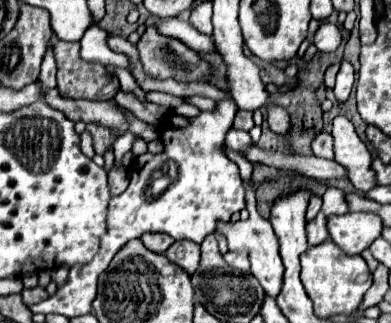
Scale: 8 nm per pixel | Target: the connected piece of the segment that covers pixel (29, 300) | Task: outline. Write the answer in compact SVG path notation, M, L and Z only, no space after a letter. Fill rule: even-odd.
M36 286L32 290L22 290L22 296L24 296L24 304L36 304L36 302L48 298L48 294L42 286Z

